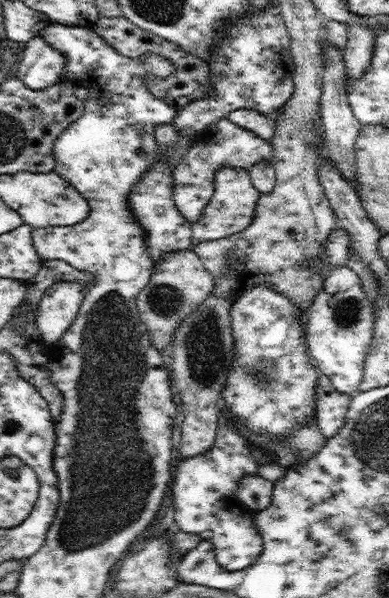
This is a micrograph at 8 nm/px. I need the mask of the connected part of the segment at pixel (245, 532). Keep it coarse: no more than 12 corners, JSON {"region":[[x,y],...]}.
{"region":[[220,413],[173,473],[174,518],[229,572],[263,551],[237,484],[259,465]]}

